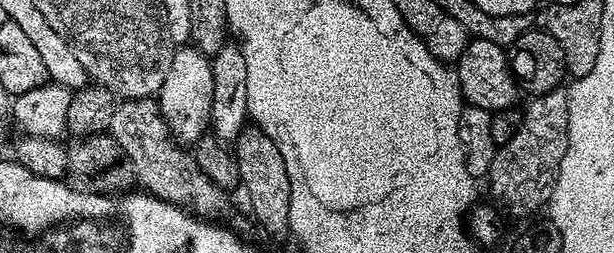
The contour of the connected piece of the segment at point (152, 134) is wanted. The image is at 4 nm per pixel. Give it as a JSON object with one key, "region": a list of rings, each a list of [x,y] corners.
{"region":[[[148,97],[135,101],[123,100],[114,110],[108,133],[128,155],[135,168],[137,184],[145,192],[161,201],[181,205],[186,212],[203,219],[213,218],[213,213],[219,213],[222,217],[233,215],[234,209],[226,198],[229,197],[227,190],[216,187],[216,183],[200,171],[193,152],[180,147],[179,142],[175,141],[168,123],[162,118],[157,100]]]}

